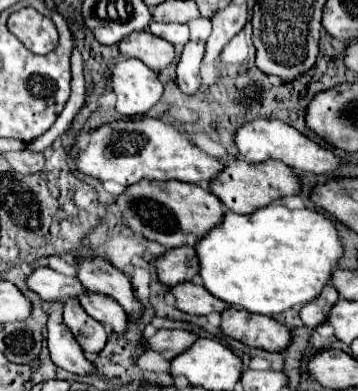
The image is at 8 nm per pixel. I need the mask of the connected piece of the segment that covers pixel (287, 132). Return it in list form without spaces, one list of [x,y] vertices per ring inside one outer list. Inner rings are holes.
[[[252,120],[240,126],[234,134],[234,142],[240,150],[240,156],[244,156],[250,162],[264,162],[264,160],[280,160],[286,166],[294,164],[292,170],[296,174],[300,172],[316,172],[316,174],[328,174],[340,166],[340,160],[326,148],[318,146],[316,142],[308,140],[304,134],[300,134],[296,128],[288,126],[282,120]],[[308,164],[308,166],[302,166]]]

